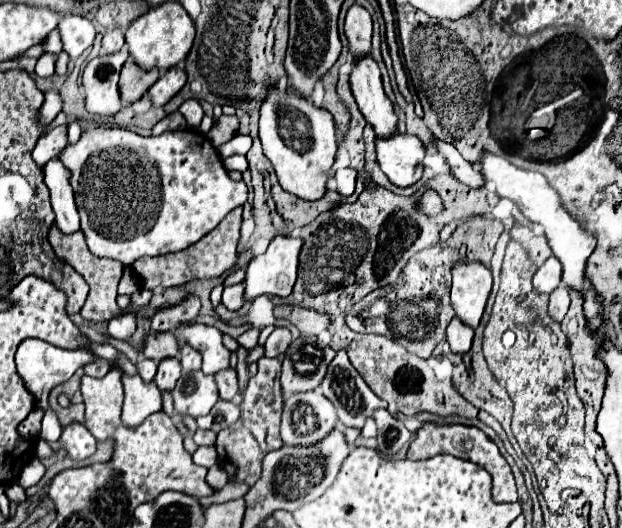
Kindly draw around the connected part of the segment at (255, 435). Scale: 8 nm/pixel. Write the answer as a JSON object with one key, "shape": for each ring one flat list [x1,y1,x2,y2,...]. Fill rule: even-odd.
{"shape":[[283,354,277,358,263,356,257,362,257,374,249,380,247,390,243,392,241,400,241,418,231,426,217,434,217,464,229,468,229,480,231,482,243,482,247,486,253,486,257,482,257,476,261,476,261,460,269,450,275,450,281,446,279,436,279,422,283,412,283,392,279,382,279,368,283,362]]}

